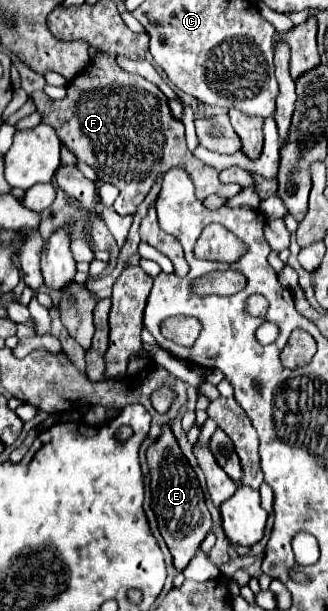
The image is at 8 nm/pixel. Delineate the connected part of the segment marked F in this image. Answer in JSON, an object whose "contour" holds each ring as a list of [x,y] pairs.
{"contour":[[[97,57],[97,61],[91,61],[83,73],[79,73],[73,81],[69,81],[67,95],[61,101],[49,99],[43,91],[35,91],[31,97],[37,105],[37,111],[41,113],[41,123],[51,125],[57,131],[59,139],[75,153],[75,157],[79,157],[89,167],[93,167],[97,173],[101,173],[101,175],[97,175],[101,181],[111,183],[119,189],[121,195],[113,203],[113,207],[119,215],[133,215],[137,205],[149,193],[157,175],[169,171],[169,167],[185,167],[187,169],[187,173],[191,175],[193,183],[195,183],[199,199],[205,199],[211,193],[221,195],[221,197],[235,197],[241,191],[239,185],[221,183],[219,171],[215,167],[201,163],[199,159],[195,159],[189,153],[187,143],[185,143],[185,129],[179,121],[173,119],[169,105],[167,105],[167,97],[159,91],[159,87],[149,83],[141,75],[123,71],[115,63],[113,57]]]}

